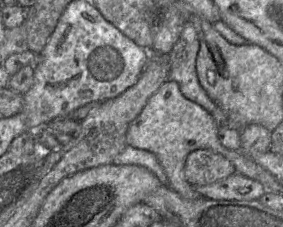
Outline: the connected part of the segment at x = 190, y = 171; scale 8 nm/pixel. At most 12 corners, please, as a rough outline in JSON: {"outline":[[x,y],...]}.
{"outline":[[209,149],[189,153],[185,177],[193,187],[235,172],[228,158]]}

